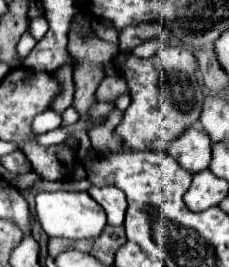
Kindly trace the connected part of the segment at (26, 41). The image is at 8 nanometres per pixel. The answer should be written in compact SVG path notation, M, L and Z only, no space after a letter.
M29 30L23 34L17 45L17 54L19 58L24 59L36 45L36 40L31 36Z

